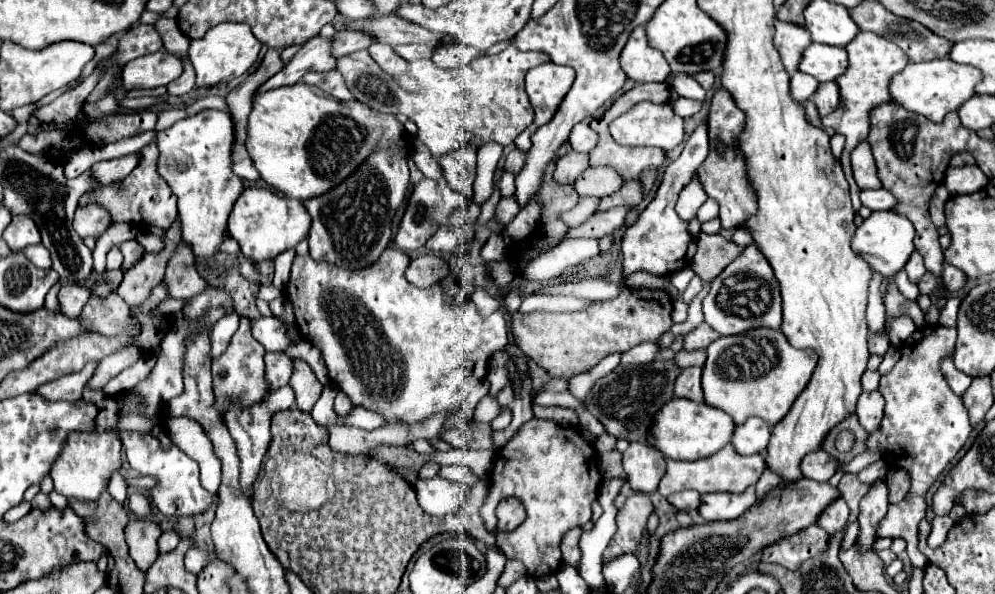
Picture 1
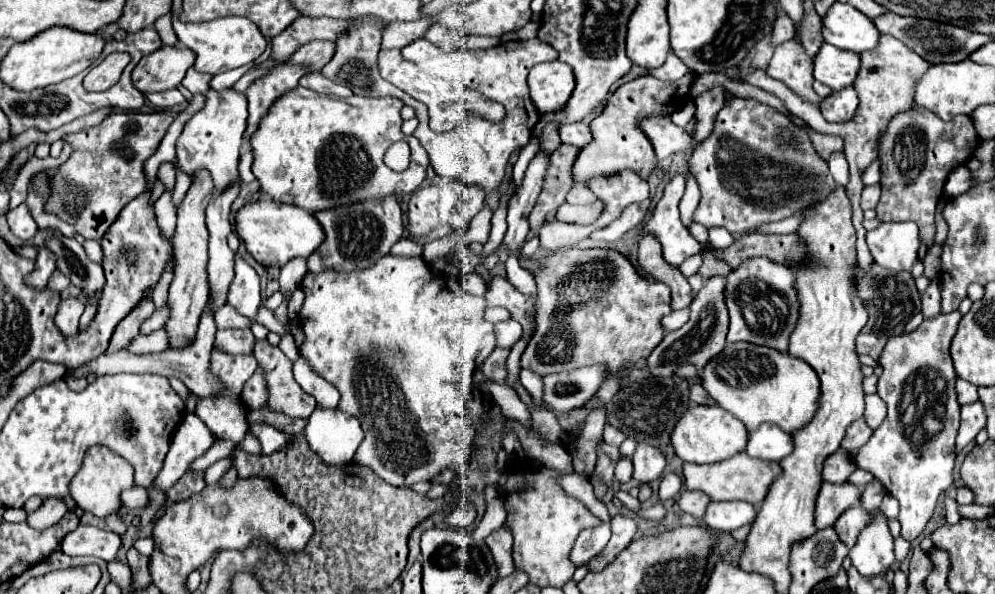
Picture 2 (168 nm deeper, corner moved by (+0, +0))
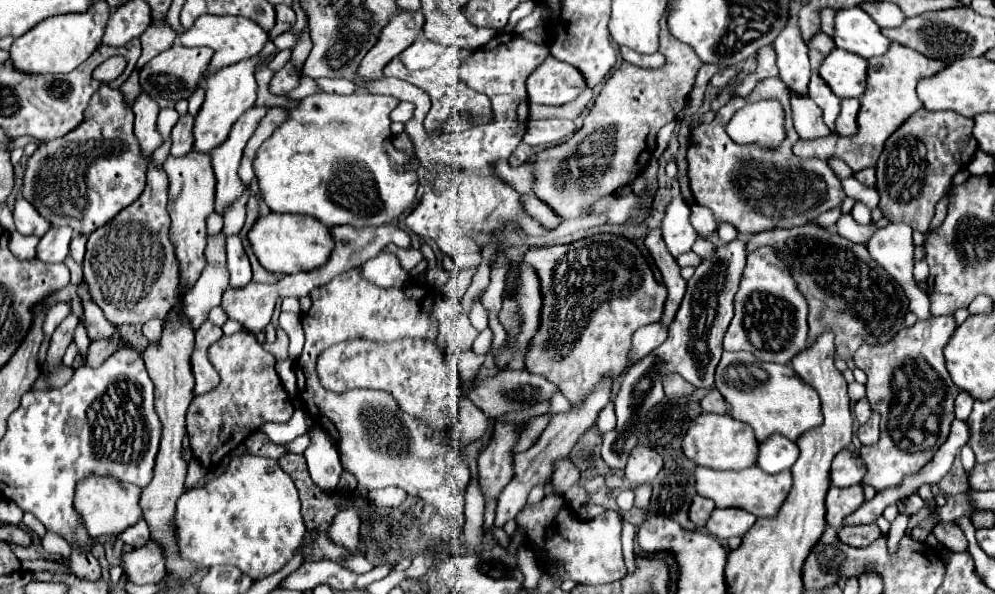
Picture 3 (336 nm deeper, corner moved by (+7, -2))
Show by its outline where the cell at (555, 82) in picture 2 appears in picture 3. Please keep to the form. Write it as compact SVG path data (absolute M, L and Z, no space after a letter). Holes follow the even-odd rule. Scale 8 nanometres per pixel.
M553 55L547 57L545 63L527 79L529 101L543 105L565 105L577 99L585 87L587 83L583 73Z

